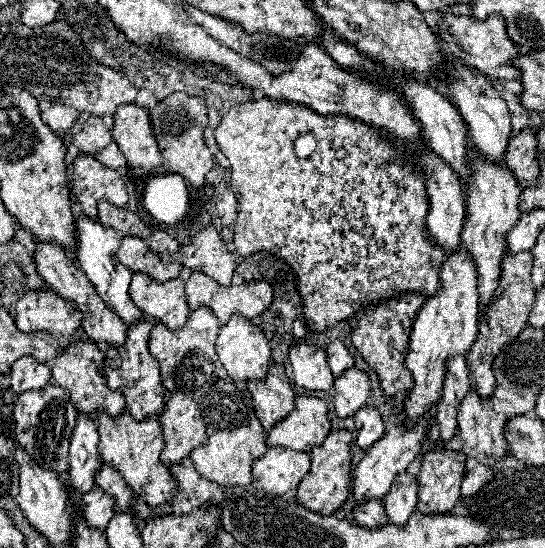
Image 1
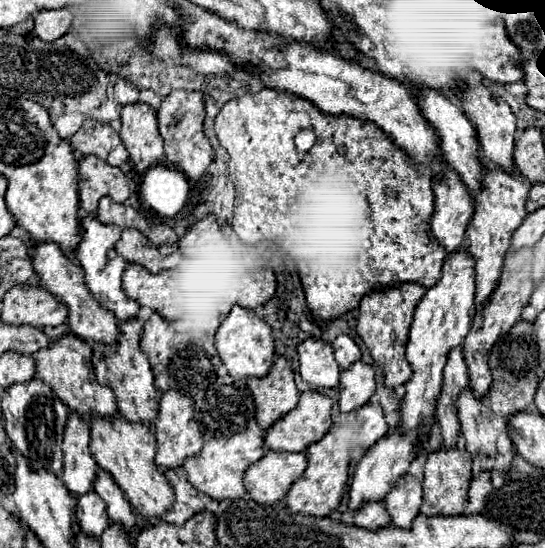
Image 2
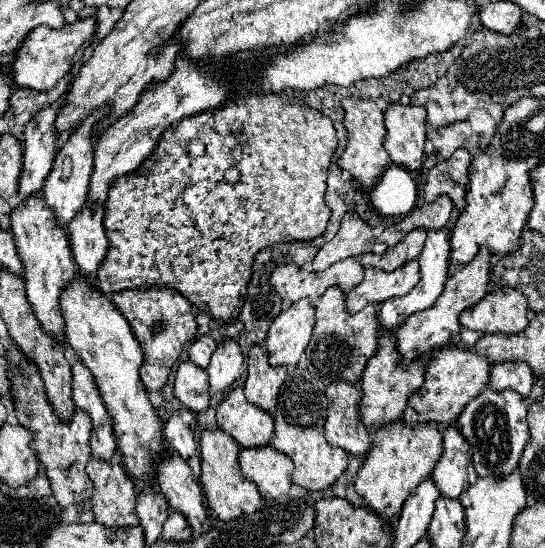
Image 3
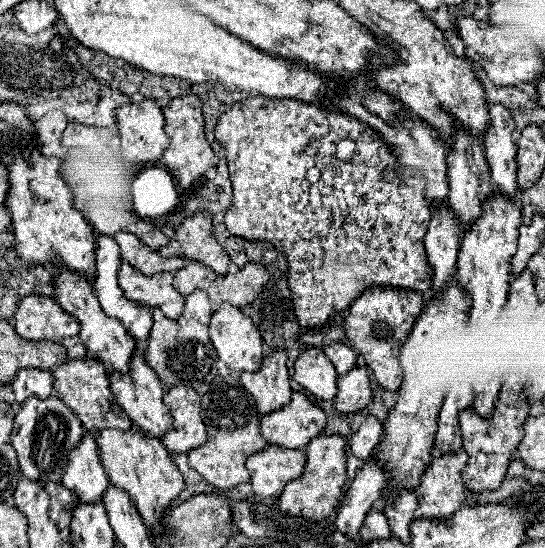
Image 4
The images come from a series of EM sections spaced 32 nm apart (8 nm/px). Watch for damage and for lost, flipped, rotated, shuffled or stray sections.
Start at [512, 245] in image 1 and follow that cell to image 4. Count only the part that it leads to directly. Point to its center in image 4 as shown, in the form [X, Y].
[532, 236]

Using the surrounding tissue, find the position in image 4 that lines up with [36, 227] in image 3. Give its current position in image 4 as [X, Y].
[494, 218]

